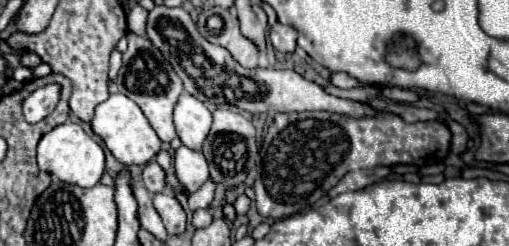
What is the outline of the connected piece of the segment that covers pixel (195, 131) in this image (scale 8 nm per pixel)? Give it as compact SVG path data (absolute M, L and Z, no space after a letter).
M183 91L183 95L175 103L173 119L183 145L191 149L201 149L211 129L211 111L199 99Z

